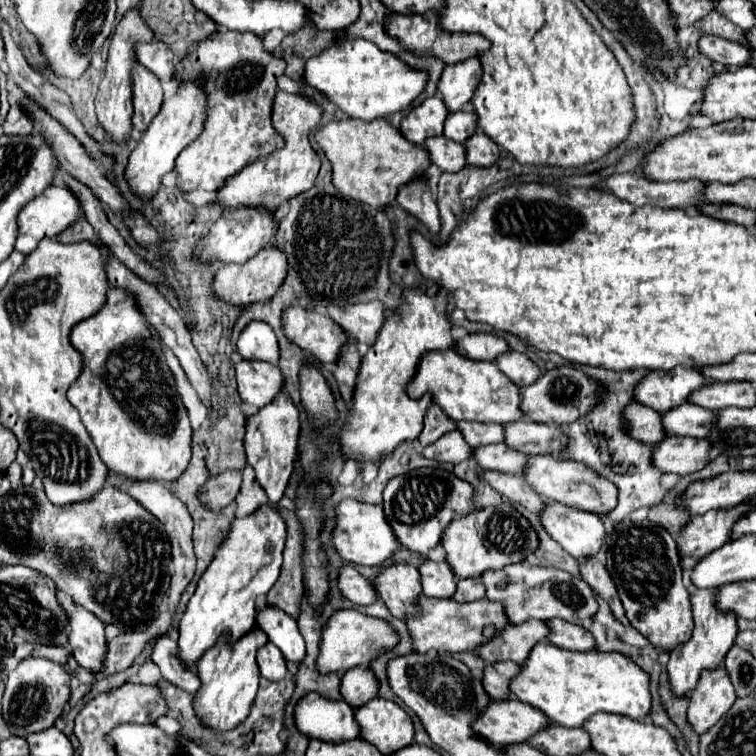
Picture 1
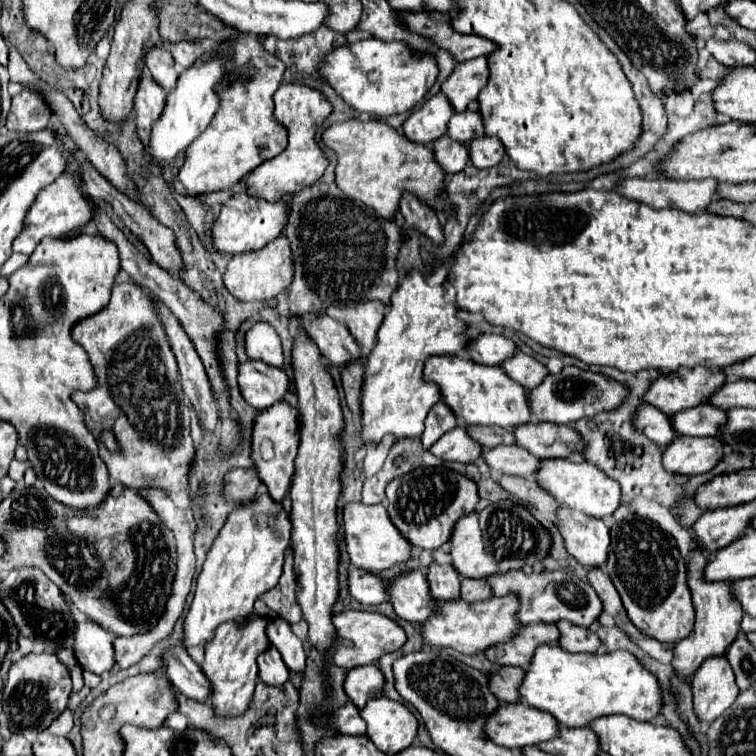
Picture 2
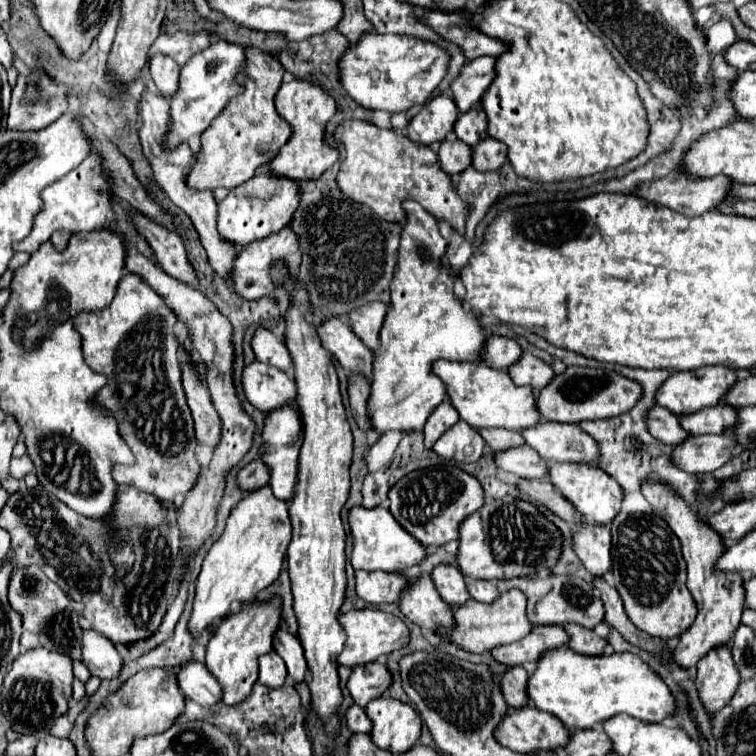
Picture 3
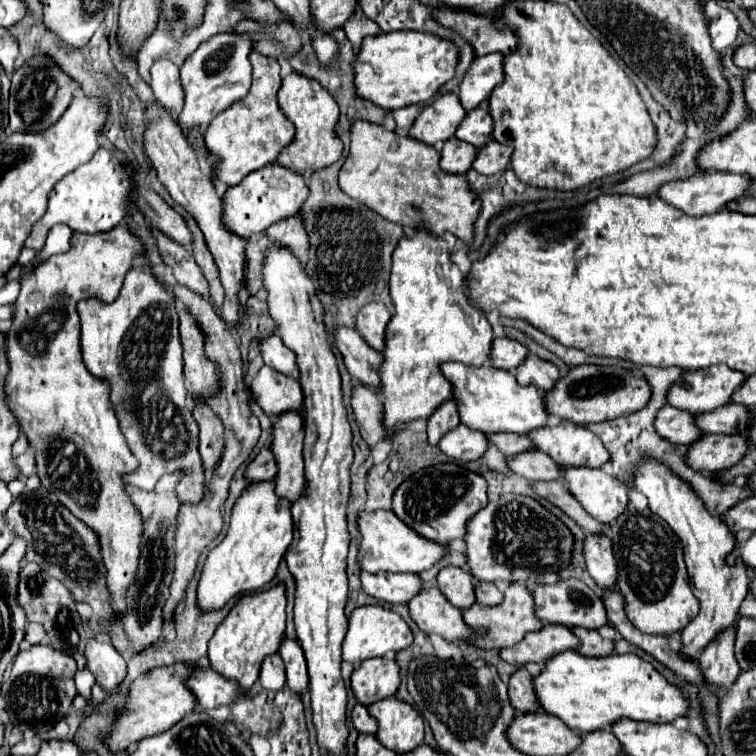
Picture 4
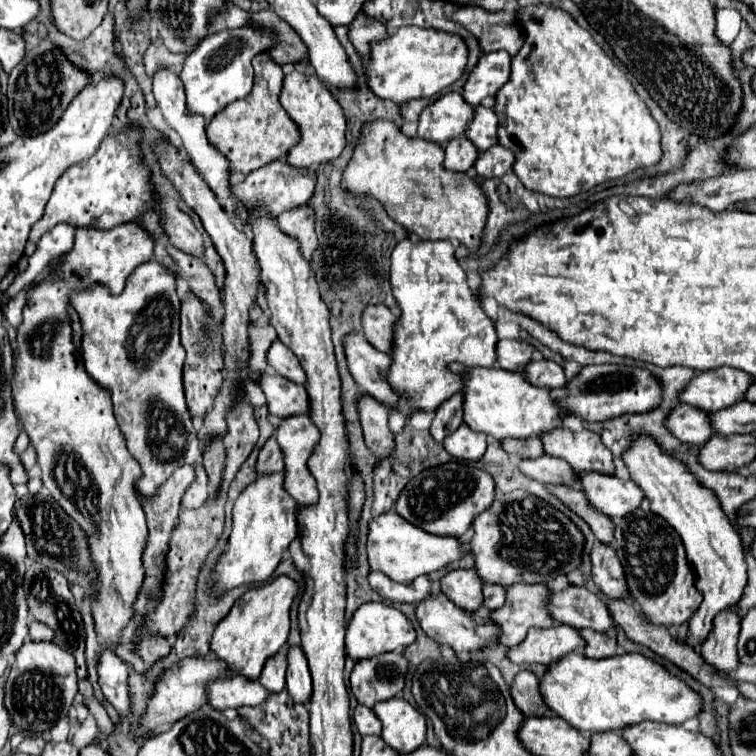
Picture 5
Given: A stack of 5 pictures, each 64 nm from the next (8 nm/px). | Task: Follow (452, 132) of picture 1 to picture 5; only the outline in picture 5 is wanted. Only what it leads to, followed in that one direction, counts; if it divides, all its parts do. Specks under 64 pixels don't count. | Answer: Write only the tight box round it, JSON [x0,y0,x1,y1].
[466,106,498,150]

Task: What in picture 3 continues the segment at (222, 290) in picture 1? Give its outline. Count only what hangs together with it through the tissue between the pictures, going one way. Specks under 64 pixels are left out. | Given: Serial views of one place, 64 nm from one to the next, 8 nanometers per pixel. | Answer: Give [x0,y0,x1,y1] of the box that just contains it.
[234,226,302,300]

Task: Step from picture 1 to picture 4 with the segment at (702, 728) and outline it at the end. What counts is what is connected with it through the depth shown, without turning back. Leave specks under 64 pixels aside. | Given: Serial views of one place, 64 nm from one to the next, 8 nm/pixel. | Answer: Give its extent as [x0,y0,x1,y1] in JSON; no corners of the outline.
[698,626,740,686]

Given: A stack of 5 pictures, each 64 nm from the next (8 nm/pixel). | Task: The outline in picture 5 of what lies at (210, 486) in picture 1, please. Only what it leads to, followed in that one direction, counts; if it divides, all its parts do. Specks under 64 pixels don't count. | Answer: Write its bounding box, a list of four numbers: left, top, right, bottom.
[256,436,284,474]

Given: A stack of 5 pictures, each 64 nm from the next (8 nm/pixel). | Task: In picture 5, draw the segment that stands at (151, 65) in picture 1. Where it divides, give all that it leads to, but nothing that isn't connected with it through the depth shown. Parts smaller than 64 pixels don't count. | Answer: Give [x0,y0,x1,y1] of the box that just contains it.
[154,70,248,226]

